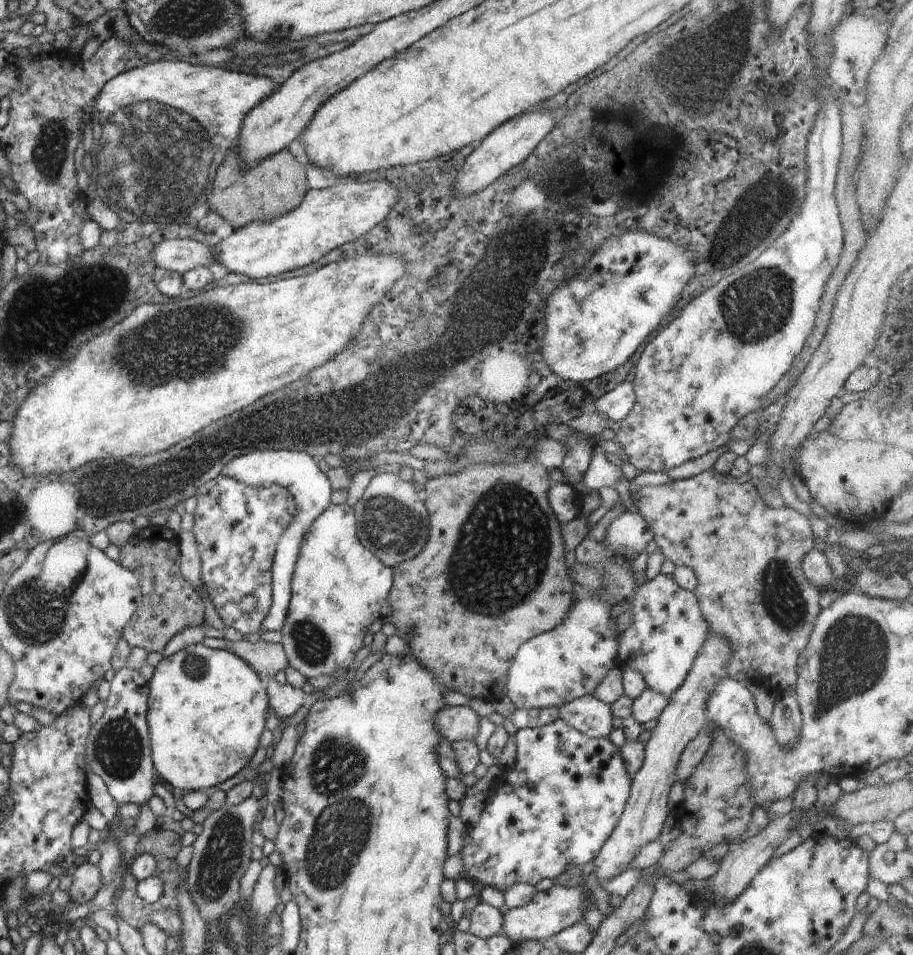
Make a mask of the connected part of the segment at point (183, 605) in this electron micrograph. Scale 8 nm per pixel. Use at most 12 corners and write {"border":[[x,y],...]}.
{"border":[[138,530],[119,564],[138,576],[141,604],[122,634],[162,652],[205,620],[181,574],[179,538]]}

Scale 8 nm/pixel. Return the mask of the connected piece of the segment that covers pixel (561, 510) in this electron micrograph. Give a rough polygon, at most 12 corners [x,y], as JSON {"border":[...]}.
{"border":[[568,483],[552,485],[549,505],[562,525],[582,513],[583,498]]}

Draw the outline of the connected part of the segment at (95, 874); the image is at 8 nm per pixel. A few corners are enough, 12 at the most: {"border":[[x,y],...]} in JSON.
{"border":[[82,861],[73,872],[72,904],[94,899],[103,879],[98,865]]}

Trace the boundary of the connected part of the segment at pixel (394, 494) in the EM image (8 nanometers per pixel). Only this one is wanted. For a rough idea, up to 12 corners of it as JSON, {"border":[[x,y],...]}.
{"border":[[378,472],[353,507],[360,543],[396,568],[424,550],[412,481]]}

